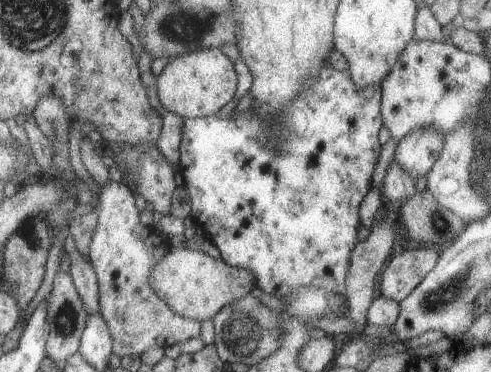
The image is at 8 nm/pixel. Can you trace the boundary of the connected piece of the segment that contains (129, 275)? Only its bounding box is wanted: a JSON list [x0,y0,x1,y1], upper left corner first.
[89,181,201,356]

